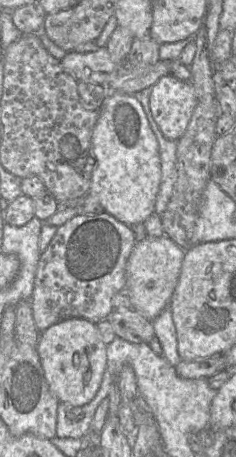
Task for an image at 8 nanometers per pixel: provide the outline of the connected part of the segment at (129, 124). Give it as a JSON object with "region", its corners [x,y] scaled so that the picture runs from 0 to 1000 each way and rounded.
{"region":[[[508,201],[458,206],[415,243],[419,258],[390,295],[403,363],[373,425],[407,429],[441,462],[500,484],[534,492],[606,488],[657,462],[657,444],[686,389],[661,295],[636,278],[602,228],[568,208]]]}

